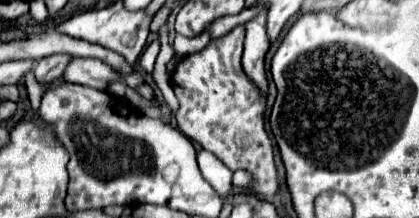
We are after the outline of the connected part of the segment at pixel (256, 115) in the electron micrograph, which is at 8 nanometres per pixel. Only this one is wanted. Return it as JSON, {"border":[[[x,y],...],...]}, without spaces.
{"border":[[[238,25],[228,35],[210,41],[202,51],[178,61],[172,73],[180,105],[176,113],[177,127],[188,139],[200,143],[202,149],[214,153],[230,171],[250,171],[254,181],[250,189],[256,195],[275,195],[279,182],[273,146],[264,129],[266,101],[258,101],[258,91],[242,73],[242,45],[244,25]]]}

